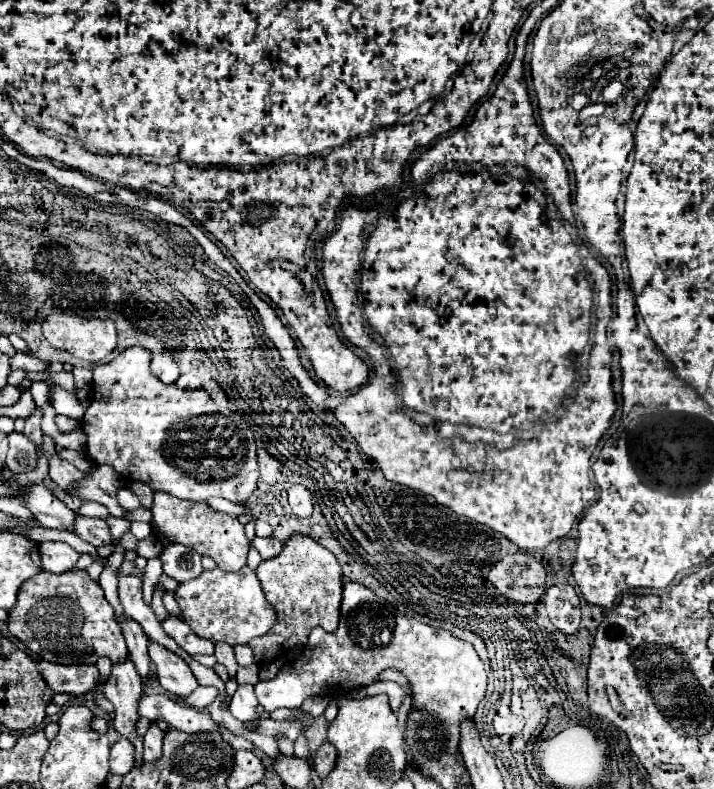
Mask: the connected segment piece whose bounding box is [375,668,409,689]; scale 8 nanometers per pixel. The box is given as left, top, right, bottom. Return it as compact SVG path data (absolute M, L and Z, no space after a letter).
M386 669L384 670L375 680L377 681L390 680L399 683L403 688L407 689L409 687L408 679L402 675L396 669Z

